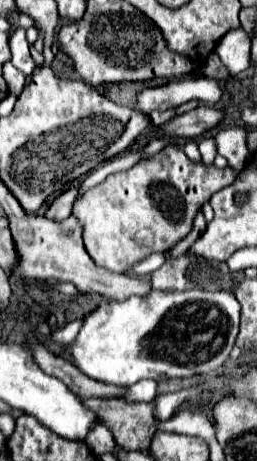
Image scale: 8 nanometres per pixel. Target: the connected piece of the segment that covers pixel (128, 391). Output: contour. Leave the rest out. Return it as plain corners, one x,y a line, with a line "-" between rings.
139,381
131,387
125,387
125,395
121,397
125,403
149,403
155,397
157,383
155,381

